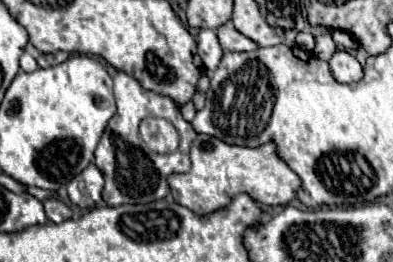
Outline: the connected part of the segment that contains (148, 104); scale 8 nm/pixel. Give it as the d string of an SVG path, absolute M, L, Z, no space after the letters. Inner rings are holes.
M118 71L114 75L114 97L116 97L116 115L110 119L98 147L96 147L96 165L104 175L104 191L102 199L110 205L124 205L124 203L152 203L170 193L166 177L170 173L182 173L190 169L188 151L196 137L192 125L182 117L180 107L170 99L162 97L160 93L142 89L142 85L128 73ZM144 117L164 117L176 123L180 133L180 147L174 153L152 153L146 143L142 143L138 135L138 123Z

